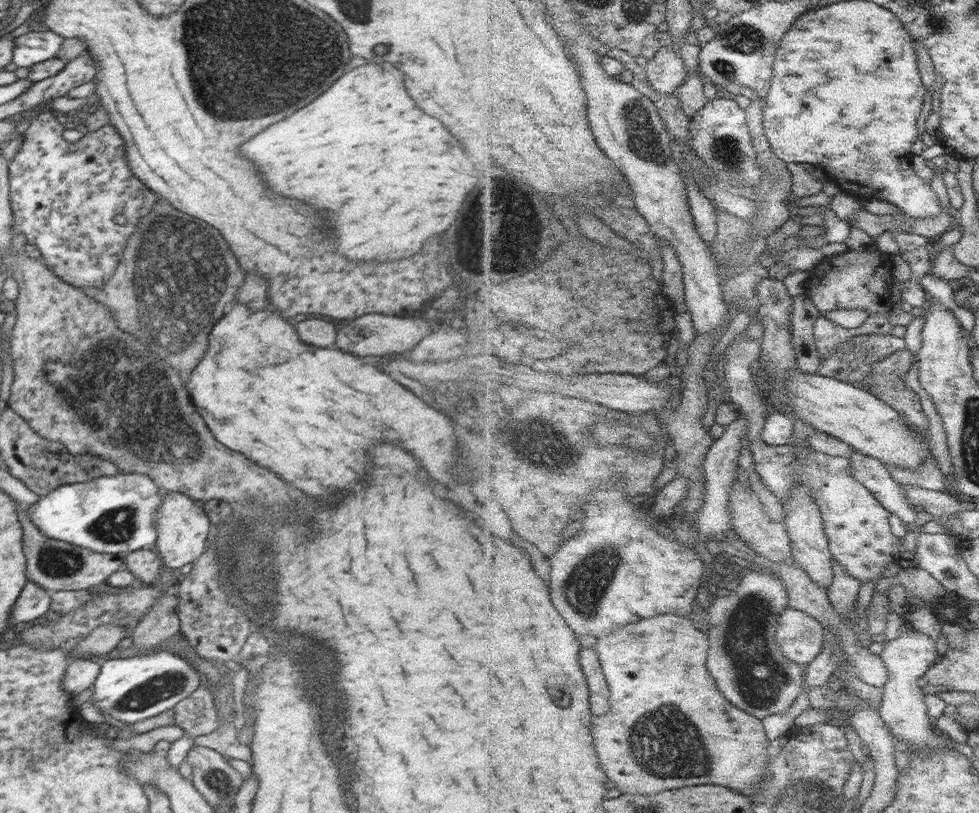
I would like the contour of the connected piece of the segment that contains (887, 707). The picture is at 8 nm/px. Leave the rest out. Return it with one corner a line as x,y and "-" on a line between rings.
906,618
901,635
887,642
882,653
890,673
890,680
884,688
884,699
880,708
882,718
888,728
915,751
926,749
931,753
948,746
948,741
942,735
936,734
936,728
929,722
926,694
920,687
920,678
926,677
928,669
940,658
936,646
936,641
931,636
918,630

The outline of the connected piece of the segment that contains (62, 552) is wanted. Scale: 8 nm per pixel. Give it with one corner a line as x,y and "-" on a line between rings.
18,502
17,513
22,525
22,544
26,557
25,573
30,582
38,584
46,592
82,591
92,586
106,583
108,578
123,568
122,556
95,553
69,542
48,538
33,522
28,514
29,504

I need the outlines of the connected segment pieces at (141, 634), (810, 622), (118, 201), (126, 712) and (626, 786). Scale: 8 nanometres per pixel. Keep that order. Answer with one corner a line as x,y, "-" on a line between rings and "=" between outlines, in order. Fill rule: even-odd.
164,593
164,598
160,598
148,614
142,616
138,625
131,632
133,643
132,648
157,650
158,646
164,645
166,640
178,636
181,622
177,616
179,598
172,594
=
789,606
777,626
777,639
786,657
807,668
825,650
825,629
812,614
=
49,108
34,118
22,134
22,147
8,166
13,233
24,234
32,245
37,246
41,251
41,262
66,284
76,288
101,287
114,274
139,218
151,213
161,199
130,172
125,143
112,125
91,131
76,143
64,140
64,130
64,125
54,118
-
120,214
127,220
124,225
116,223
116,216
=
152,652
132,658
103,661
89,701
106,716
118,722
134,724
152,718
190,696
200,684
200,676
190,662
172,652
=
675,613
656,616
645,619
641,623
635,623
620,627
611,635
602,637
598,640
597,650
601,657
608,682
611,686
612,708
608,714
596,718
593,727
593,735
597,742
598,754
601,758
603,767
609,774
609,780
617,784
622,793
655,795
668,789
679,789
682,787
692,787
696,785
718,784
724,785
745,795
754,796
761,792
761,784
767,774
771,774
769,762
774,759
770,755
770,737
764,720
746,712
742,707
736,706
726,695
721,686
718,686
713,672
709,669
709,653
711,648
711,636
704,634
697,627
695,618
692,616
681,616

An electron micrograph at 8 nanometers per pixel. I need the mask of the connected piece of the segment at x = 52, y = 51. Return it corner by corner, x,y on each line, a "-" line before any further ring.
30,31
18,36
15,38
11,62
18,67
26,68
54,58
62,46
63,39
52,31

